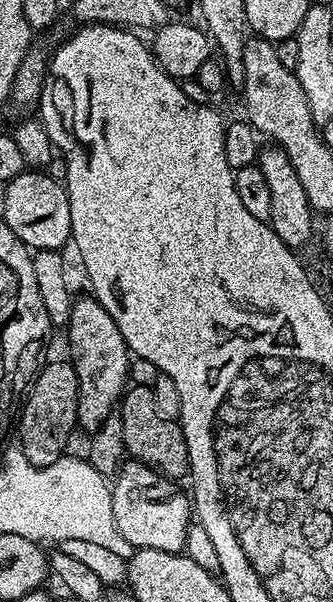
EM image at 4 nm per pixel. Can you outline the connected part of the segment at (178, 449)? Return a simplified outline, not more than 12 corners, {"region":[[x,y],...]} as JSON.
{"region":[[147,383],[118,404],[125,453],[170,480],[190,454],[177,421],[162,418]]}

